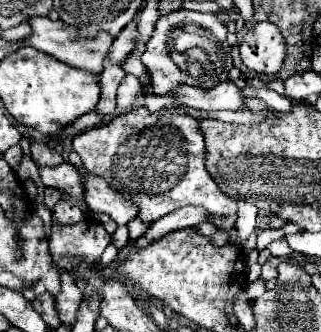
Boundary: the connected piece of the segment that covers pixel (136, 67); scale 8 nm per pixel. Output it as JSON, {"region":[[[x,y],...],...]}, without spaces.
{"region":[[[143,41],[137,45],[137,49],[129,55],[129,59],[125,61],[125,71],[129,71],[131,75],[137,75],[141,81],[145,81],[145,65],[141,63],[141,53],[143,53]]]}

